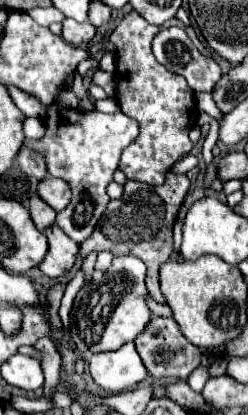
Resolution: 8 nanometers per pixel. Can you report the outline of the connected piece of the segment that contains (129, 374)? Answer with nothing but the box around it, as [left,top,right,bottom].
[88,342,148,394]

